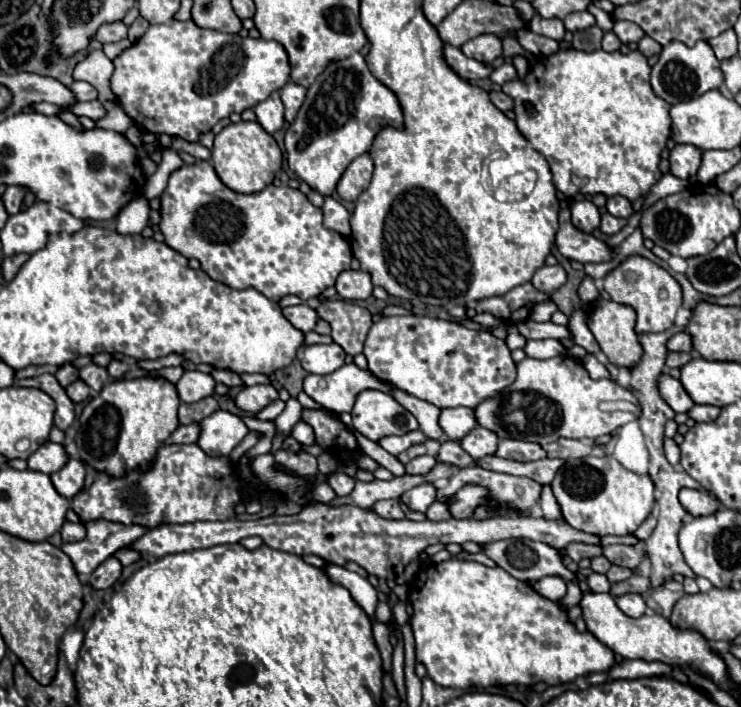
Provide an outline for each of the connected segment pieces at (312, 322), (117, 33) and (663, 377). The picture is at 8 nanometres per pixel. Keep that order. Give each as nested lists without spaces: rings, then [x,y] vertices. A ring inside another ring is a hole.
[[[300,304],[300,306],[290,306],[290,308],[282,308],[284,316],[290,320],[290,324],[302,332],[310,332],[314,330],[314,326],[318,324],[320,316],[316,314],[316,310],[312,310],[310,306],[306,304]]]
[[[112,22],[112,24],[102,24],[98,30],[96,30],[96,40],[106,44],[106,42],[118,42],[126,36],[128,28],[124,22]]]
[[[662,372],[662,374],[660,374],[658,392],[660,392],[660,398],[662,398],[674,412],[688,412],[688,410],[694,406],[694,402],[692,402],[692,398],[688,396],[688,392],[684,392],[684,386],[680,384],[680,380],[672,378],[668,372]]]

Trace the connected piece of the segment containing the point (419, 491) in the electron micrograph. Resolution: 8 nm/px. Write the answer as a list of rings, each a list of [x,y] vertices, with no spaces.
[[[420,484],[402,494],[404,504],[408,504],[416,512],[426,512],[426,508],[436,500],[436,486],[434,484]]]

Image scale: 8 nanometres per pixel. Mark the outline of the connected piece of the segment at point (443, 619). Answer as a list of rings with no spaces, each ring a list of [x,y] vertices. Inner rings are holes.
[[[448,560],[448,562],[440,562],[440,564],[430,564],[428,570],[424,566],[416,574],[416,578],[410,586],[410,604],[414,608],[414,618],[410,620],[410,624],[414,630],[414,638],[416,638],[416,662],[422,662],[428,670],[428,676],[440,686],[486,688],[486,686],[496,686],[496,684],[536,684],[536,680],[546,682],[546,684],[564,684],[564,682],[574,682],[580,676],[590,676],[594,672],[608,672],[614,666],[614,652],[608,646],[604,646],[600,640],[596,640],[596,636],[592,636],[590,632],[580,634],[576,630],[574,622],[568,618],[566,610],[562,610],[556,602],[540,596],[532,588],[532,584],[516,580],[502,568],[488,568],[484,564],[466,562],[466,560]]]

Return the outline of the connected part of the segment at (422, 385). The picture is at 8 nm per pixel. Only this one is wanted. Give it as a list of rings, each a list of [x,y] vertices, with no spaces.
[[[428,316],[380,318],[366,336],[364,356],[376,378],[438,408],[476,408],[480,400],[496,396],[516,380],[516,362],[502,338]]]

